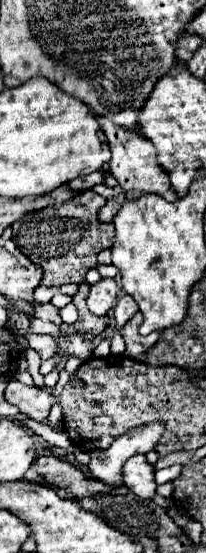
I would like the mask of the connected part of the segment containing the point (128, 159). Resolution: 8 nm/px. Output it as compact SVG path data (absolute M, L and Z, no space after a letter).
M98 117L104 133L108 135L108 145L112 151L112 159L108 163L108 171L116 177L116 181L120 183L120 187L124 191L140 191L140 193L156 193L160 197L164 197L166 201L176 201L178 195L172 189L170 181L168 181L168 173L162 169L162 165L156 161L156 147L152 143L148 143L146 137L128 131L124 127L114 125L108 117Z

